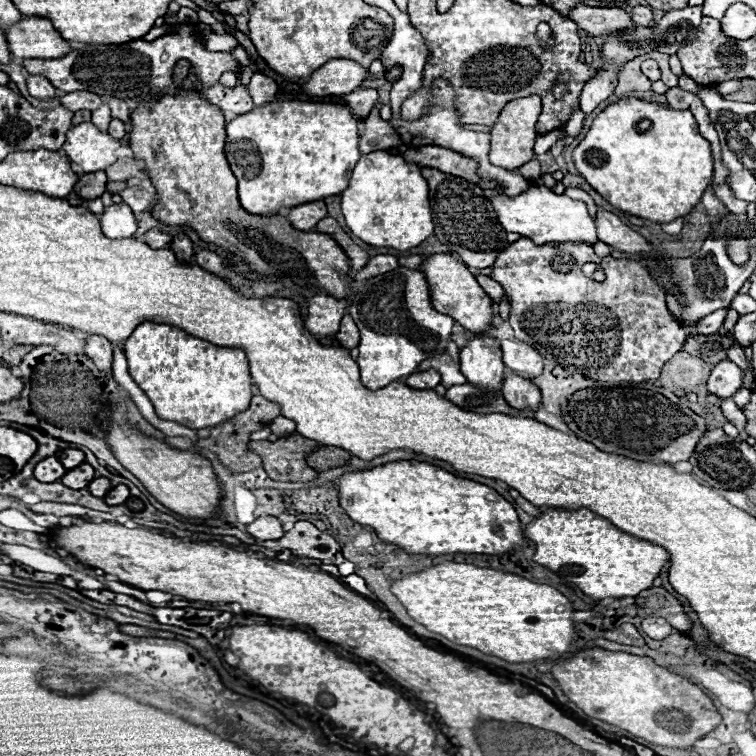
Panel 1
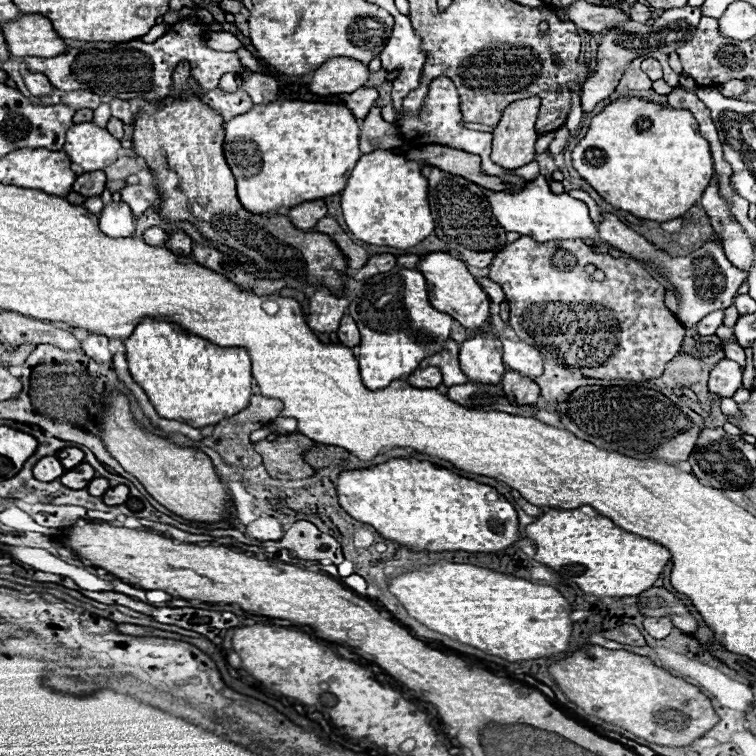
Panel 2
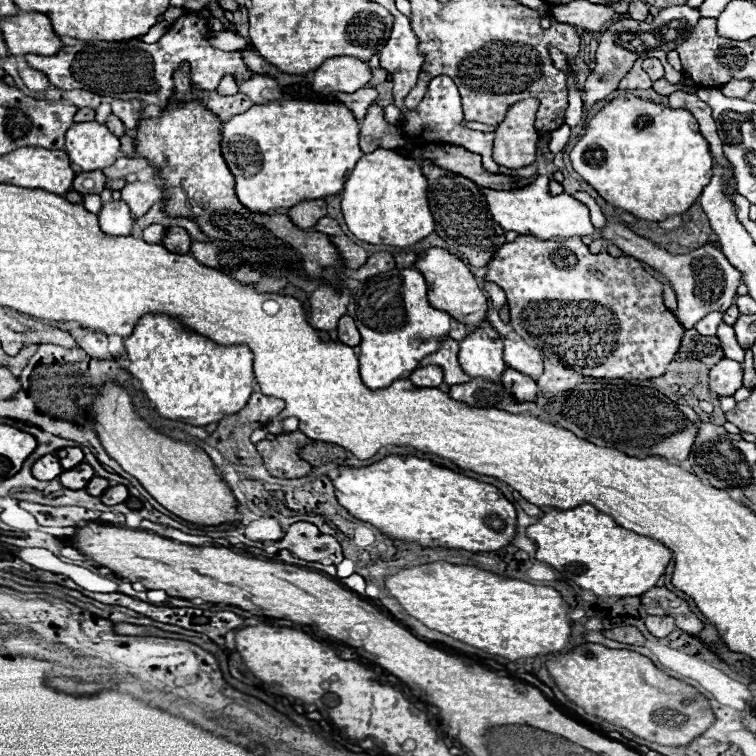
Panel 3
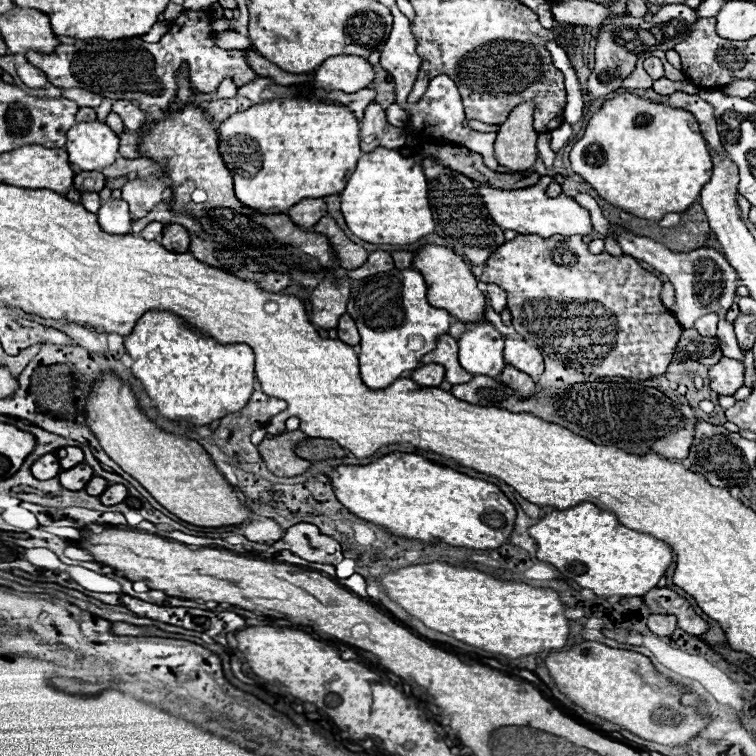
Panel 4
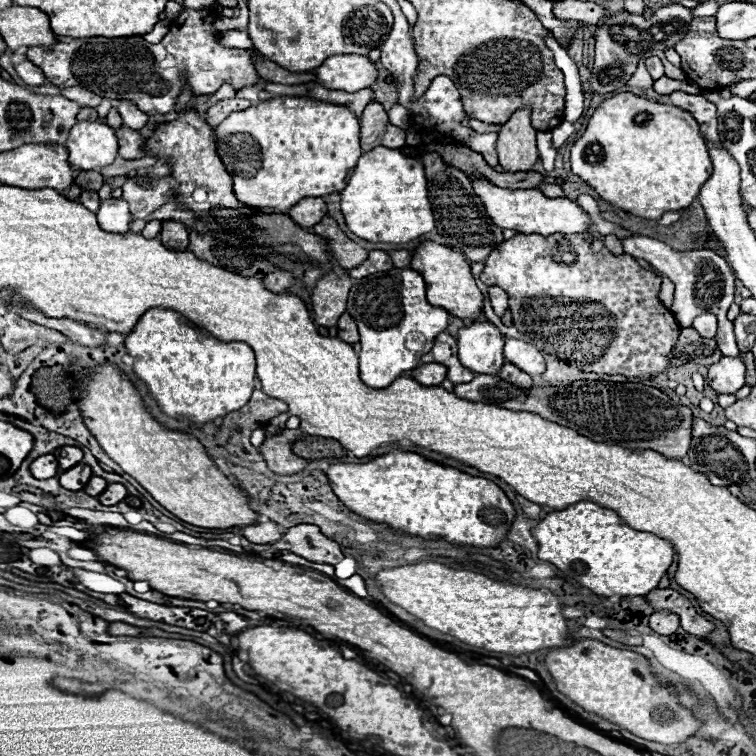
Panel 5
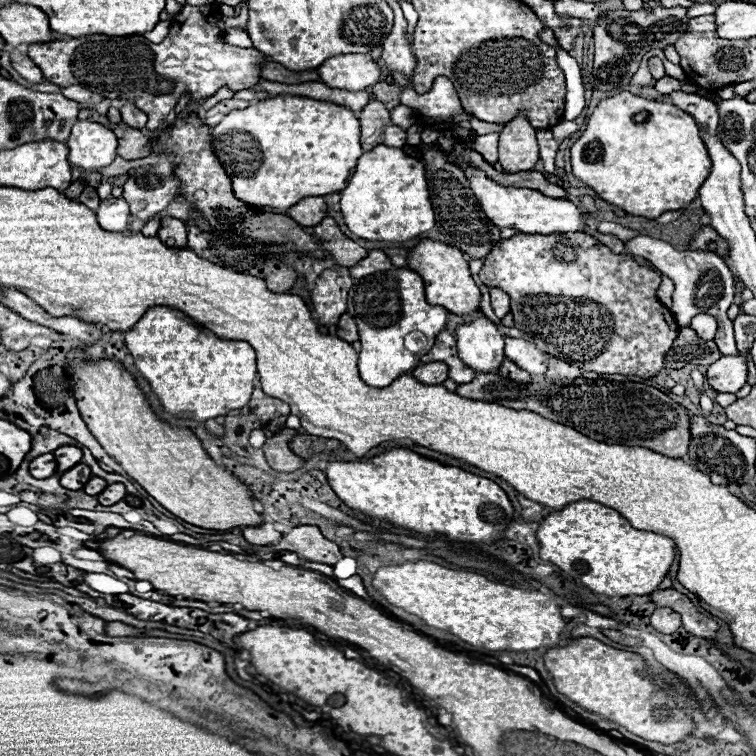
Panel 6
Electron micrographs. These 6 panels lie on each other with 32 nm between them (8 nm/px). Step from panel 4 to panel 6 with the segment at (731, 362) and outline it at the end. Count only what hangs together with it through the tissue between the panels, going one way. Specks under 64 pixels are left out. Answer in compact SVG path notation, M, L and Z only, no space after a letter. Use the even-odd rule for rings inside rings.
M736 354L736 356L722 356L714 364L708 366L708 384L716 392L726 392L726 394L736 394L744 384L748 376L748 366L746 366L746 356Z

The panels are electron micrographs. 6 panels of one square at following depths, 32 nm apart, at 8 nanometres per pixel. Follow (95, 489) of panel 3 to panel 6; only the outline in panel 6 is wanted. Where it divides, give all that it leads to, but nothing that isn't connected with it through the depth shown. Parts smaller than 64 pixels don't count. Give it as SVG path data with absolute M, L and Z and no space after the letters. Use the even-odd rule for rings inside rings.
M92 476L92 478L86 482L84 492L90 494L90 496L96 496L96 494L100 494L102 488L106 488L106 480L102 480L102 478L98 478L98 476Z

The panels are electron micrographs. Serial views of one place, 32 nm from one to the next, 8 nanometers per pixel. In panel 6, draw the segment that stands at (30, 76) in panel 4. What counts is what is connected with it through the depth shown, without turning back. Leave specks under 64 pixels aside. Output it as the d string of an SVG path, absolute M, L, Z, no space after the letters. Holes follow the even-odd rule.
M24 54L20 56L20 60L12 60L12 66L16 68L16 72L20 76L24 76L28 82L44 82L44 76L42 72L38 70L38 66Z

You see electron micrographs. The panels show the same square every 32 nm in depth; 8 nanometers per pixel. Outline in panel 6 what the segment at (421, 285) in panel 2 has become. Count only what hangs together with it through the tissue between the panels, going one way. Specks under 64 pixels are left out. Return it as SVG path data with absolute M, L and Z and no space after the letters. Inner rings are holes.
M396 268L354 280L348 292L348 314L356 320L362 342L360 376L366 384L384 388L420 364L420 356L434 346L436 334L446 326L448 310L426 302L424 284L416 272Z

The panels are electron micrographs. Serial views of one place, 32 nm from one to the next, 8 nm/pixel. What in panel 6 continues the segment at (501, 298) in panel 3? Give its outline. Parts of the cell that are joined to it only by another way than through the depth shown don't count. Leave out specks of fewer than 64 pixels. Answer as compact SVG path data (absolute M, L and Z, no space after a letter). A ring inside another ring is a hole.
M492 288L490 290L490 296L492 296L492 308L494 308L496 316L498 318L504 318L504 314L510 312L510 298L508 298L508 294L504 294L502 290Z

